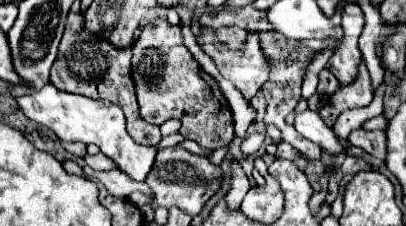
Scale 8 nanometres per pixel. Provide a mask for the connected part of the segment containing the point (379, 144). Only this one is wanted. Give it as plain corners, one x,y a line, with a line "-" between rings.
357,128
349,134
349,144
351,146
357,146
361,148
363,152
379,158
379,160
385,160
385,154
387,154
387,148
385,148
385,132
383,130
373,130
373,132
367,132
363,128

